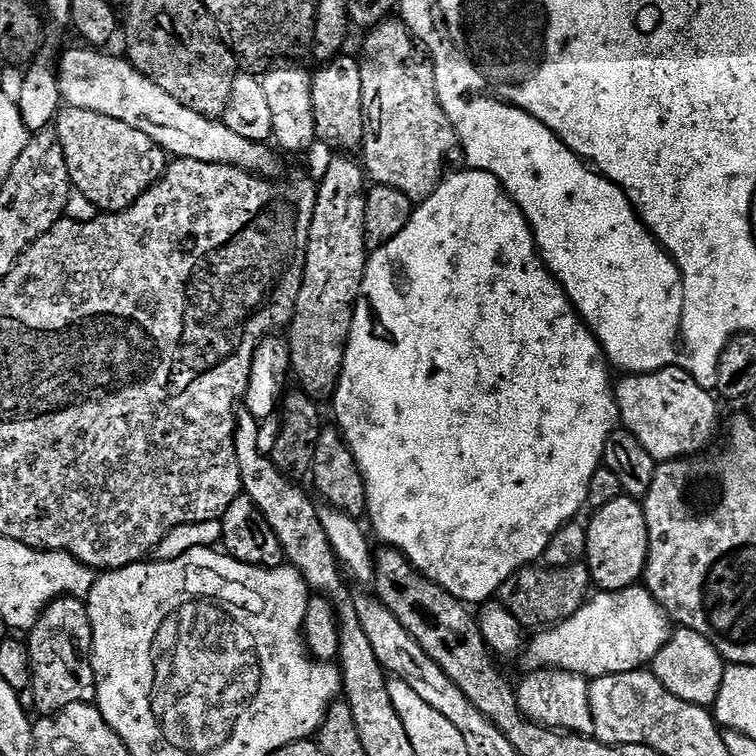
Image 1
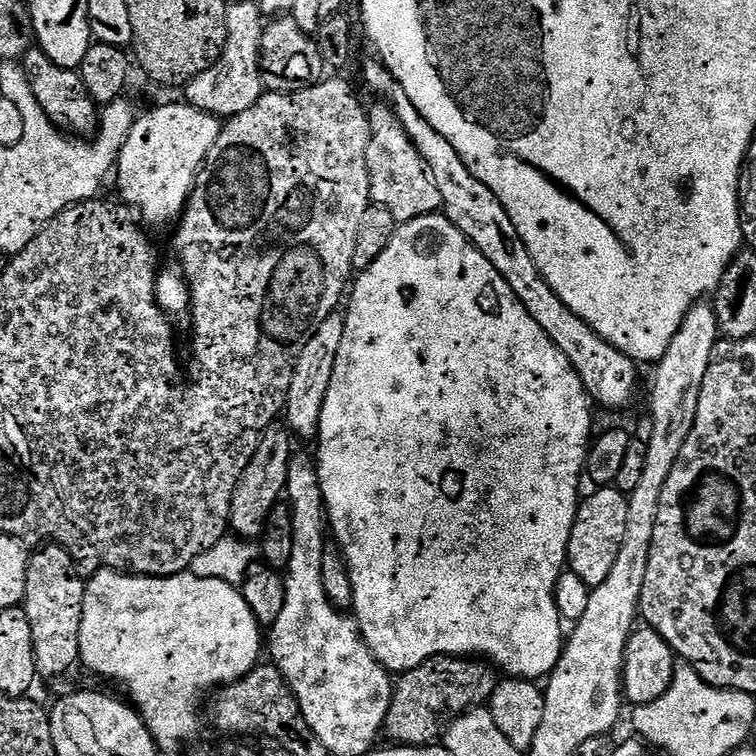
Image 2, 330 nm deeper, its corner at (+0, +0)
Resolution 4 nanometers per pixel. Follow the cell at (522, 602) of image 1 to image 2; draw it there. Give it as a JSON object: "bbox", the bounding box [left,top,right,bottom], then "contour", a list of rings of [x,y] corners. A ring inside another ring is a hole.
{"bbox":[384,656,498,748],"contour":[[[435,656],[422,666],[414,666],[414,670],[399,673],[395,677],[392,690],[392,701],[390,710],[384,719],[384,728],[416,728],[415,747],[431,748],[441,739],[442,724],[440,726],[440,716],[447,712],[451,714],[468,713],[473,708],[487,705],[492,699],[494,690],[498,683],[498,672],[491,663],[480,658],[465,658],[462,656]]]}

